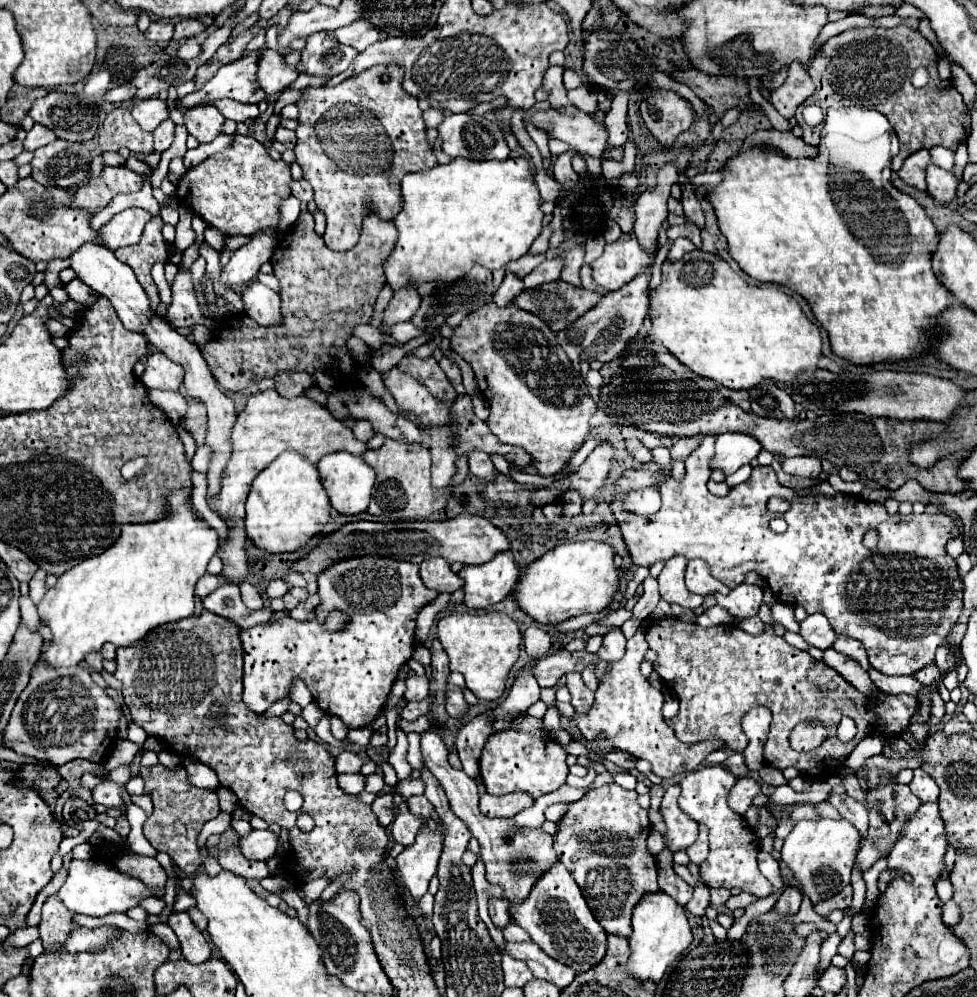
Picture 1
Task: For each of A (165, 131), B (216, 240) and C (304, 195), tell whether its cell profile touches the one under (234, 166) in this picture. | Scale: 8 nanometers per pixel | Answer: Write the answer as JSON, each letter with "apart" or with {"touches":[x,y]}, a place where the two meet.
{"A":"apart","B":{"touches":[218,229]},"C":{"touches":[289,187]}}

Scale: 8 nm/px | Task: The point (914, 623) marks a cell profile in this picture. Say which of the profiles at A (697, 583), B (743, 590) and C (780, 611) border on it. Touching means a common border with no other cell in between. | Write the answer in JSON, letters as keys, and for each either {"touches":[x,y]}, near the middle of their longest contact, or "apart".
{"A":{"touches":[710,572]},"B":{"touches":[737,586]},"C":{"touches":[785,604]}}

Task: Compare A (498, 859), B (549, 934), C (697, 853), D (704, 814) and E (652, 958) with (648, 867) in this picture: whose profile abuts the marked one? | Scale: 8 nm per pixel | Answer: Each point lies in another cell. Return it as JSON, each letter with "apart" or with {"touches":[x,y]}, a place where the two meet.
{"A":{"touches":[554,849]},"B":{"touches":[583,896]},"C":"apart","D":"apart","E":{"touches":[634,907]}}

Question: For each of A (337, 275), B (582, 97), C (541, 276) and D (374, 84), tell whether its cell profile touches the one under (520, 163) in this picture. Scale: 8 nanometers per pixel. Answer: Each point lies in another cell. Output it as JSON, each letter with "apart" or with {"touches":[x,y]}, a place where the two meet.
{"A":{"touches":[392,250]},"B":"apart","C":"apart","D":{"touches":[400,186]}}

